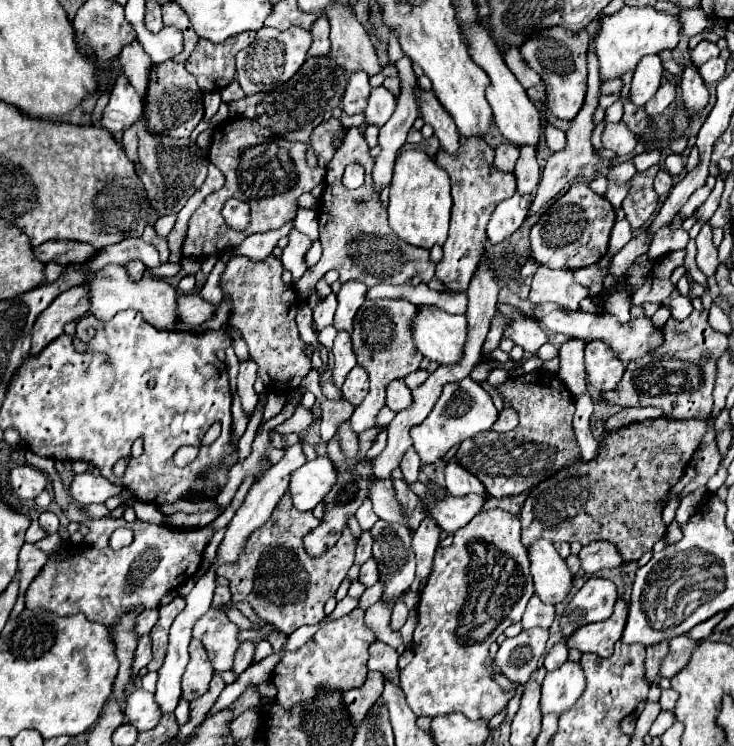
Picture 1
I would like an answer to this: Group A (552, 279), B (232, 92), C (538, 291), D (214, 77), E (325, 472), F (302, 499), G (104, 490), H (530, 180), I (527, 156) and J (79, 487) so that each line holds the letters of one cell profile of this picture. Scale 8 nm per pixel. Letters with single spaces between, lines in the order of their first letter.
A C
B
D
E F
G J
H I

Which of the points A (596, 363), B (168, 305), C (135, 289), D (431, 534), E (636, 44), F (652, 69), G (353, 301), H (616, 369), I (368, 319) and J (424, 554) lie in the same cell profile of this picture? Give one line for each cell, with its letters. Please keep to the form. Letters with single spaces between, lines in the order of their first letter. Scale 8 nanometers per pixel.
A H
B C
D J
E
F
G
I

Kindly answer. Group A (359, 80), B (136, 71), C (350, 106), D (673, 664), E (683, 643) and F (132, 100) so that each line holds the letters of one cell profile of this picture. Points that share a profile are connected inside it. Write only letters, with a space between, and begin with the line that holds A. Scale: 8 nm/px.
A C
B
D E
F

